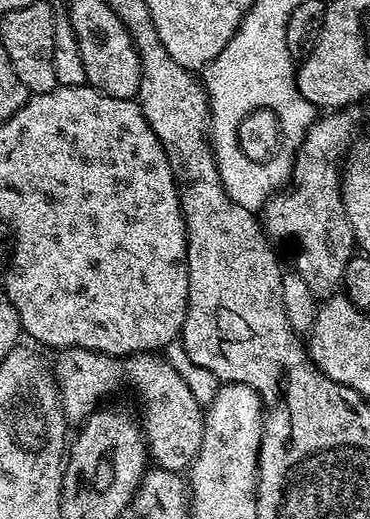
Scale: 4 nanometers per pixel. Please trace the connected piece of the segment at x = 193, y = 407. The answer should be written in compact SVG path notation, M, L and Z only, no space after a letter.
M63 348L52 360L54 379L58 381L58 395L62 398L62 409L67 421L78 426L98 411L105 396L118 392L121 388L135 388L138 400L142 403L140 415L141 432L145 436L148 456L157 467L172 470L179 474L185 473L196 458L204 438L204 405L196 402L192 390L188 390L188 382L176 374L176 370L168 363L165 355L153 352L139 352L137 356L106 356L103 352L93 352L83 348Z

